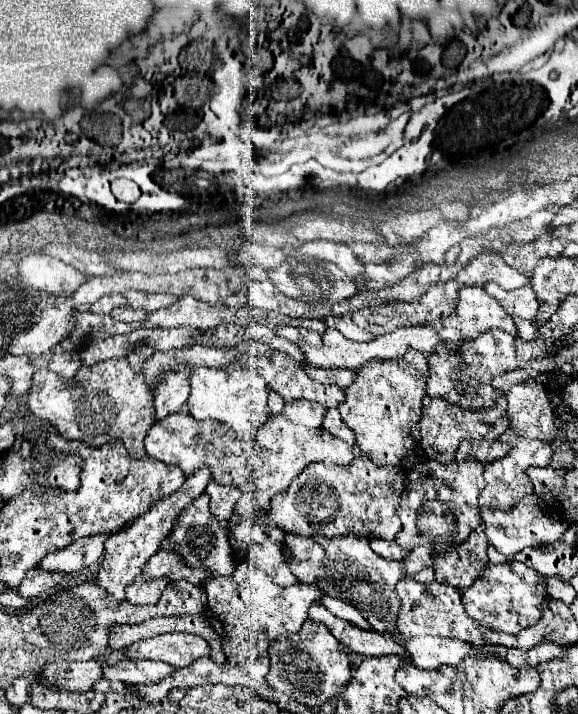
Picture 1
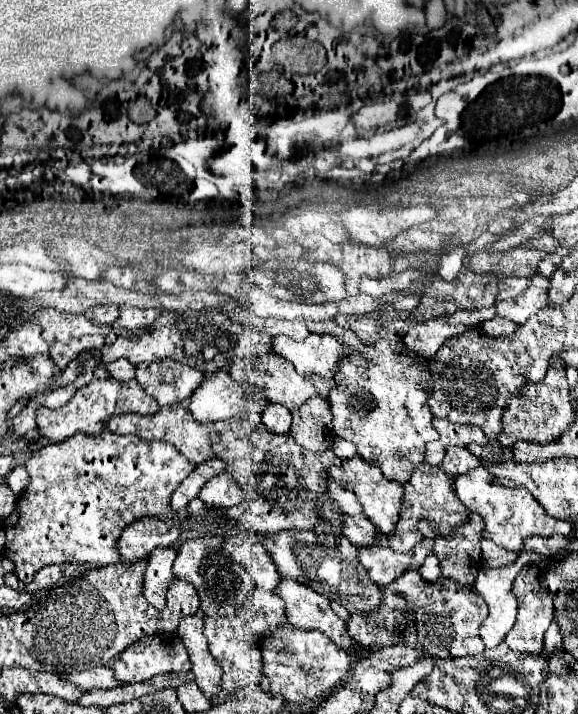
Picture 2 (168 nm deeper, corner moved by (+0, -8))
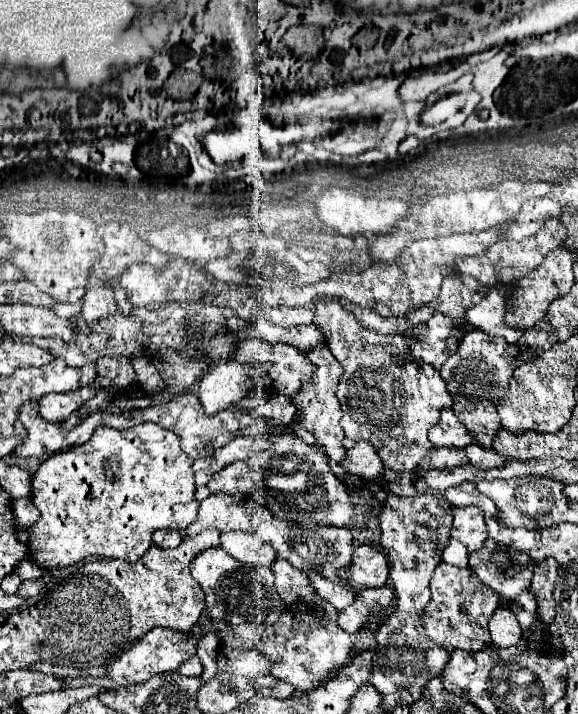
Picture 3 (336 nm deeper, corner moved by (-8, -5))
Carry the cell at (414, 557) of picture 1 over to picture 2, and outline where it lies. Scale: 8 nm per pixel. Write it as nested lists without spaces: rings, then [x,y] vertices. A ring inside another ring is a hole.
[[[374,545],[368,549],[360,549],[360,561],[368,569],[372,581],[376,581],[376,585],[380,587],[386,587],[410,567],[412,557],[396,553],[390,547]]]

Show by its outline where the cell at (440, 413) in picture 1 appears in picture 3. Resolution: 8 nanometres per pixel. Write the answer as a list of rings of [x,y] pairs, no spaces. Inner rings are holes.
[[[442,410],[440,422],[428,432],[428,440],[436,448],[440,448],[440,446],[464,448],[464,446],[468,446],[468,442],[474,442],[472,434],[468,434],[468,430],[464,430],[464,426],[460,426],[460,422],[452,414],[452,410]]]

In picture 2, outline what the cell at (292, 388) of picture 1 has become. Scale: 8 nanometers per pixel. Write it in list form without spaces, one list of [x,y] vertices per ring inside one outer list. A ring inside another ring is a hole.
[[[278,353],[256,355],[256,365],[248,367],[248,369],[250,371],[246,373],[246,377],[252,379],[252,385],[262,389],[270,403],[280,403],[280,405],[288,407],[290,411],[298,409],[300,405],[306,403],[306,399],[316,397],[316,395],[322,397],[322,399],[328,399],[330,391],[336,387],[334,381],[320,381],[320,377],[302,377],[302,375],[298,375],[294,365],[290,361],[284,361],[284,357],[280,357]]]

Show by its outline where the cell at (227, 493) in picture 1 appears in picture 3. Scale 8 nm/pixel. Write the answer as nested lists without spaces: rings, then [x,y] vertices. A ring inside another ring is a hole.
[[[232,462],[212,476],[206,484],[212,494],[236,494],[236,492],[254,492],[254,482],[250,476],[250,466],[246,462]]]

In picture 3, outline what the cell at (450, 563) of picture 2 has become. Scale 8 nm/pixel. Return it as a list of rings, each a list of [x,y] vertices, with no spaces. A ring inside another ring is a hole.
[[[460,506],[452,508],[454,514],[454,524],[452,524],[452,536],[460,540],[468,552],[480,550],[480,542],[484,542],[486,534],[486,524],[484,516],[476,506]]]

